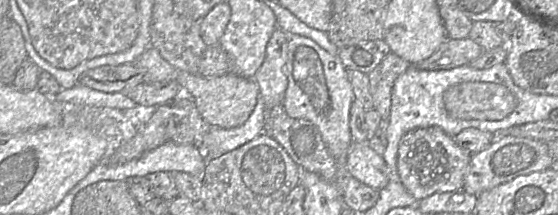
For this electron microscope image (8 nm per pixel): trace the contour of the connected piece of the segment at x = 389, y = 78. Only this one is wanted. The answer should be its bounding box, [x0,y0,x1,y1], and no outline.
[369,52,411,122]

